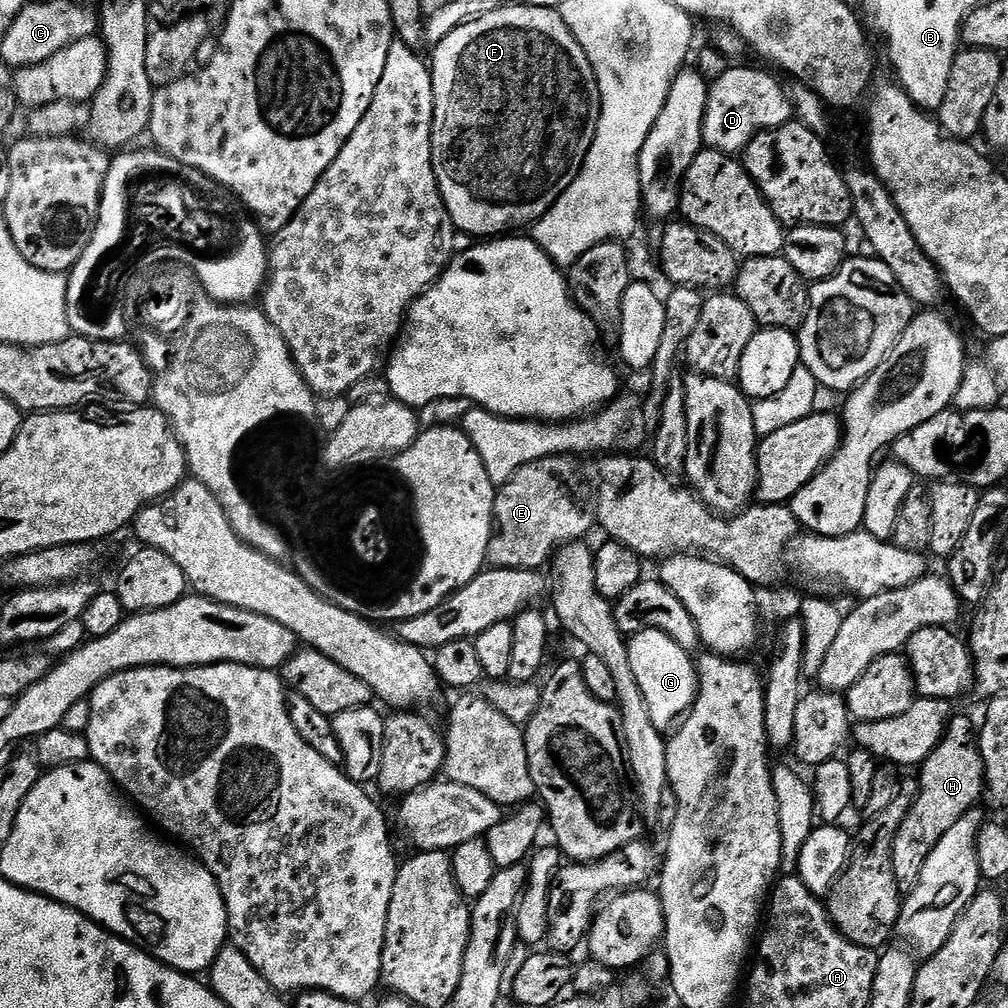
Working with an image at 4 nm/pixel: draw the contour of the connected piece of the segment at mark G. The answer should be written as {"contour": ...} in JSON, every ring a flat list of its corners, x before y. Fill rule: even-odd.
{"contour":[[653,628,632,635,628,640,628,649,634,678,638,678,638,687,642,690,642,698,646,698,654,726,661,730,671,729,696,701,696,664,688,657,691,656,689,649,678,646,674,638]]}

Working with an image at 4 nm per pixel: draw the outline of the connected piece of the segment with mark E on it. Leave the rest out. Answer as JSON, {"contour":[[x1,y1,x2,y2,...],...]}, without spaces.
{"contour":[[567,455,544,457,522,466,513,476,498,488,496,505,492,519,494,527,490,546,488,547,487,563,493,568,527,568,529,570,543,569,543,564,553,559,558,546,565,542,576,542,588,532,588,527,594,524,594,512,580,500,572,497,572,484,568,479,575,474,576,468]]}

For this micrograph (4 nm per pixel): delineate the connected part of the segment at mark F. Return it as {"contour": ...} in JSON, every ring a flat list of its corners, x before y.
{"contour":[[518,2,509,8,499,8,477,20,466,22,454,30,454,34,446,34,442,42,435,45,436,52,430,56,432,69,432,85,434,86,434,118,432,119,432,165,436,181,440,187,440,197,444,199,446,210,450,214,453,225,460,228,472,238,496,238,501,234,520,230,523,224,533,222,548,213,548,207,574,182,580,172,582,162,594,142,594,134,600,117,600,91,594,70,574,34,566,26,556,8,535,8,522,6]]}

